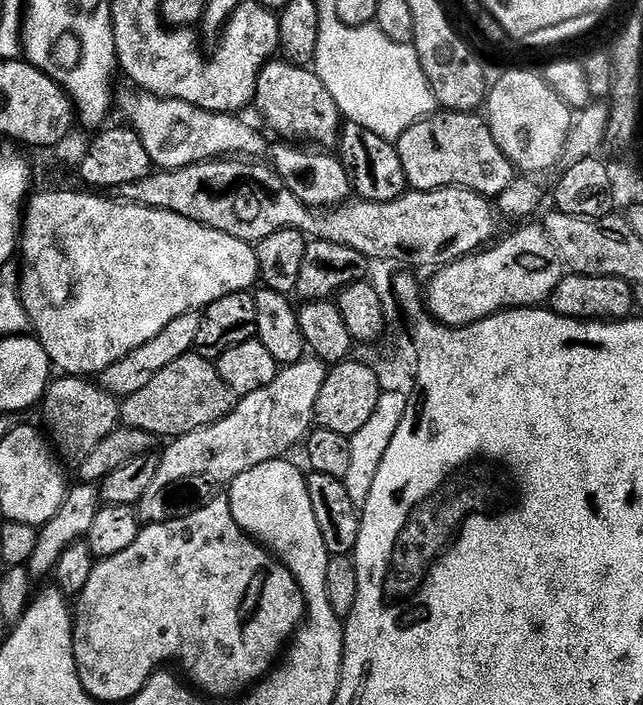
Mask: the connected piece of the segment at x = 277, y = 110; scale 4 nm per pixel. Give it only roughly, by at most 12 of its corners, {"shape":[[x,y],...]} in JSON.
{"shape":[[281,58],[263,68],[270,106],[256,104],[278,132],[330,144],[342,115],[329,88],[305,65]]}

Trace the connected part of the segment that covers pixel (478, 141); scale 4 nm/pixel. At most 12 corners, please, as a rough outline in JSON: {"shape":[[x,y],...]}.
{"shape":[[479,116],[419,120],[396,149],[413,191],[496,198],[515,164]]}

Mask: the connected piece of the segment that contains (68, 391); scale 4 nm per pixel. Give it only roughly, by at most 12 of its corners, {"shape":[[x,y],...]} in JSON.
{"shape":[[51,381],[42,409],[57,453],[79,464],[119,425],[114,392]]}

